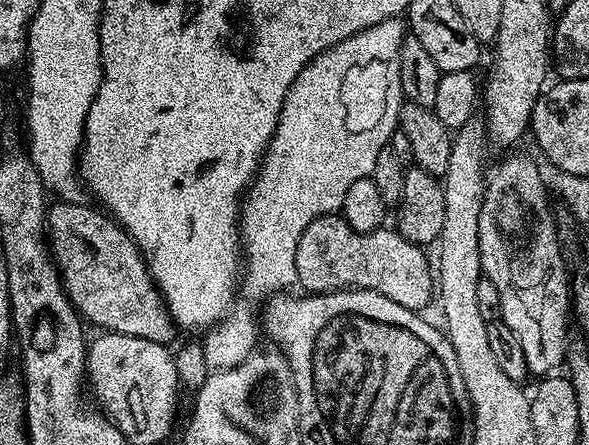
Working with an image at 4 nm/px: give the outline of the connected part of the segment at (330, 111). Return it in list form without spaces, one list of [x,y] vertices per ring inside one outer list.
[[[401,19],[385,20],[376,26],[368,26],[368,30],[360,30],[344,42],[333,44],[328,50],[324,50],[314,60],[310,60],[292,82],[288,94],[284,98],[284,104],[278,115],[276,130],[274,136],[270,139],[270,144],[262,153],[262,162],[258,166],[256,179],[251,183],[248,189],[248,195],[243,199],[240,205],[240,247],[244,253],[244,275],[240,280],[240,295],[245,300],[254,300],[257,304],[258,296],[267,297],[267,294],[280,294],[285,290],[290,290],[298,284],[298,275],[296,274],[296,246],[300,234],[316,219],[321,216],[328,216],[337,213],[344,202],[344,194],[352,182],[356,182],[365,176],[373,177],[374,167],[376,166],[376,154],[380,154],[382,148],[390,143],[390,136],[398,128],[398,111],[402,109],[404,97],[402,97],[402,67],[404,61],[402,58],[402,45],[408,36],[408,28]]]

